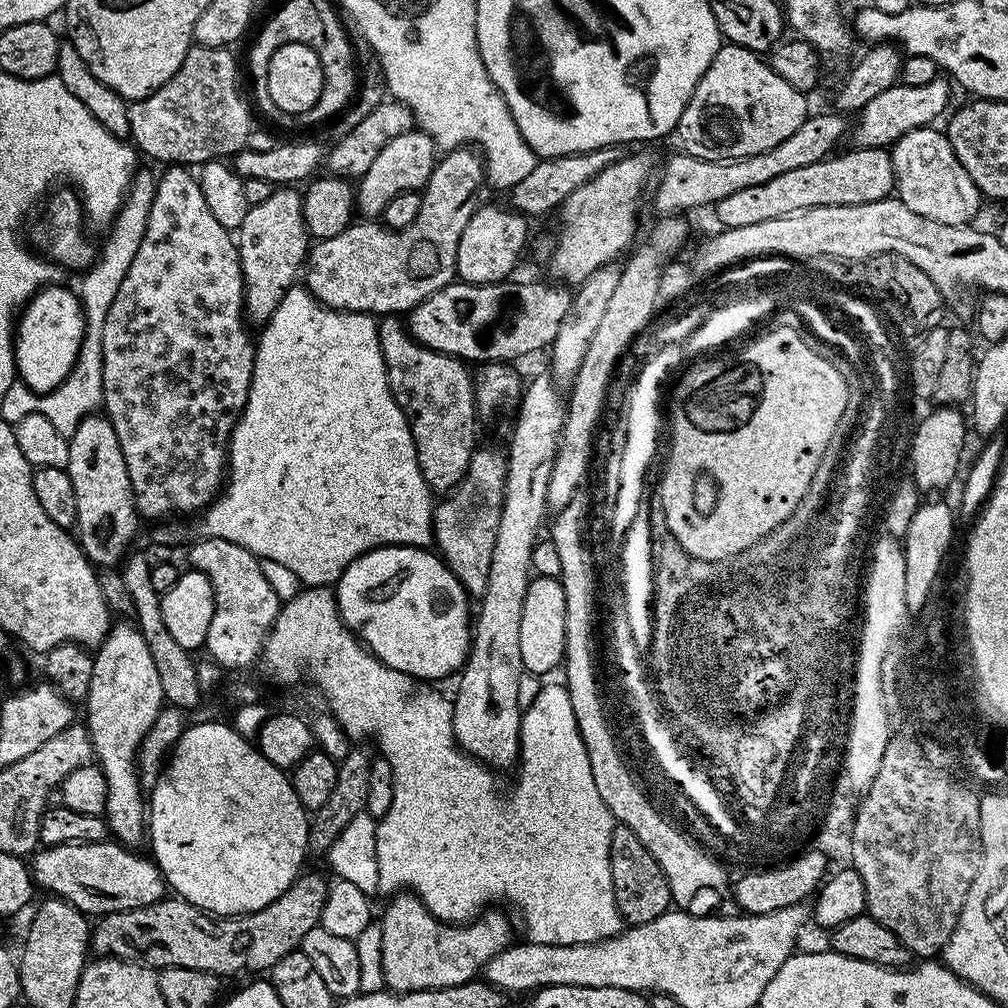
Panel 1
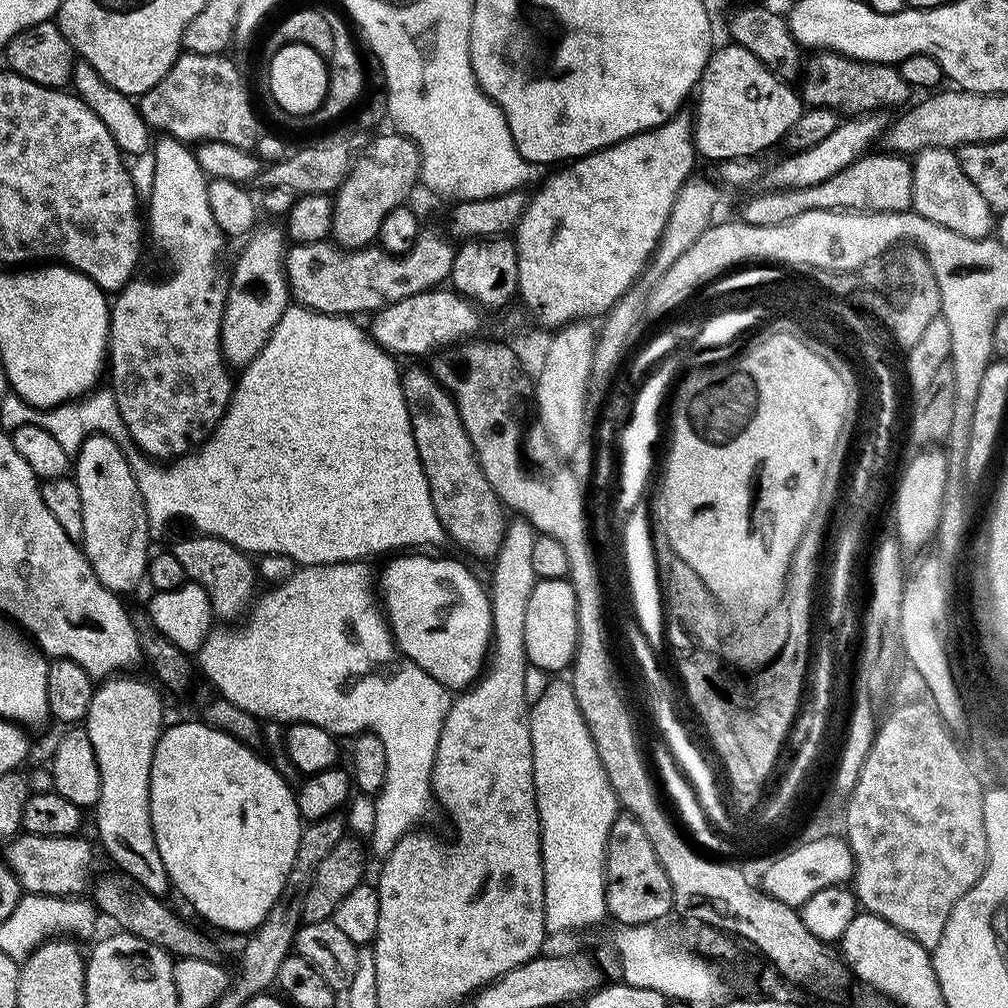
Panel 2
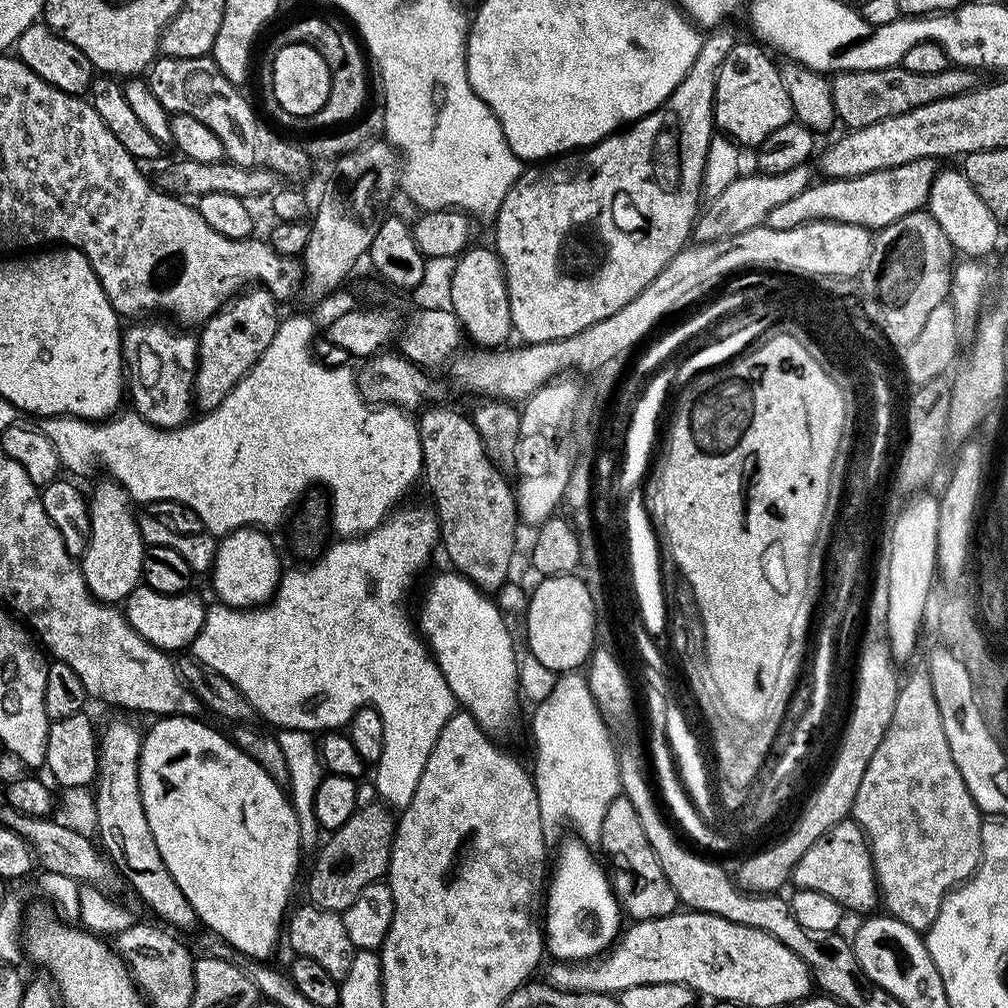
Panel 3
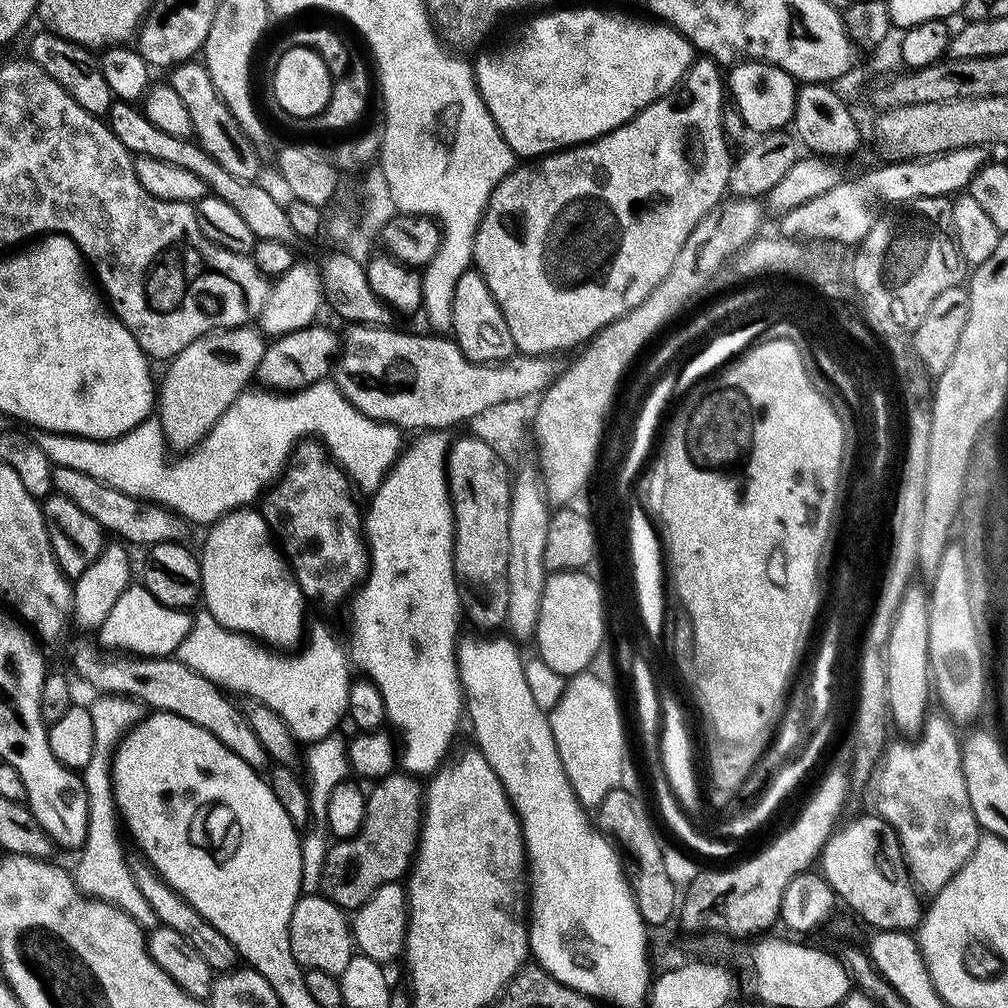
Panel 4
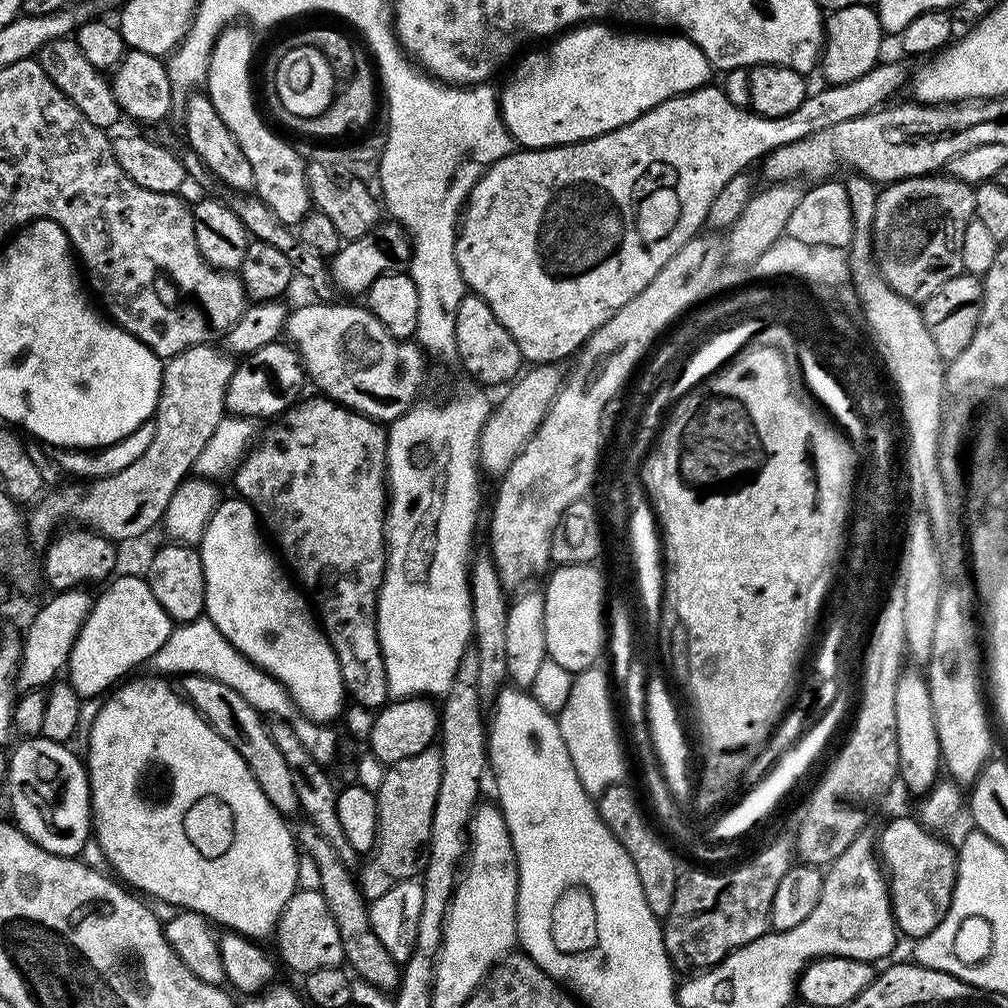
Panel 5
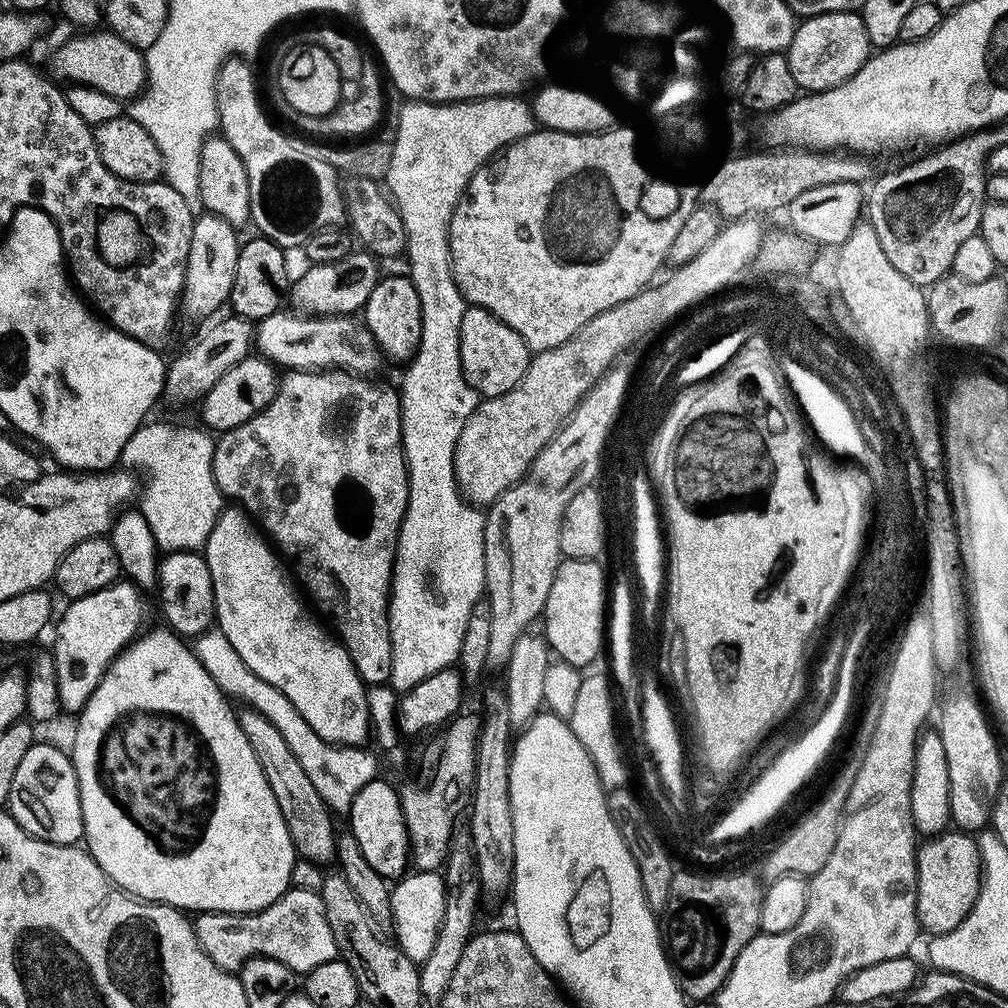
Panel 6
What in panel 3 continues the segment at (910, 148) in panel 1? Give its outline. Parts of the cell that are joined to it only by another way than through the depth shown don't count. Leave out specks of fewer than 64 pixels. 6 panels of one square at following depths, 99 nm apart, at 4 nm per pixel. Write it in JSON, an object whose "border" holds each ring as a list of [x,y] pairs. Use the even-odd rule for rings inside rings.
{"border":[[[937,171],[934,182],[930,186],[926,211],[932,215],[934,222],[942,226],[942,234],[952,243],[957,253],[968,258],[988,258],[1000,240],[1001,221],[990,214],[990,210],[978,198],[974,186],[965,178],[963,171]]]}

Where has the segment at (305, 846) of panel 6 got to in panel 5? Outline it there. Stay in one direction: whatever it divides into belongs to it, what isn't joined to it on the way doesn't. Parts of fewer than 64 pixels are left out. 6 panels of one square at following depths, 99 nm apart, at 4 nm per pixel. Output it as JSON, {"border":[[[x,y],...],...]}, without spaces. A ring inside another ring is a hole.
{"border":[[[185,675],[183,680],[182,692],[188,703],[193,704],[212,723],[214,728],[230,742],[230,746],[234,746],[234,750],[238,750],[250,774],[254,774],[266,798],[279,810],[281,816],[292,818],[295,812],[299,813],[301,806],[298,791],[295,789],[292,767],[286,762],[282,751],[275,745],[274,738],[269,732],[269,725],[262,713],[253,704],[246,702],[246,698],[238,694],[238,690],[230,690],[230,686],[222,686],[222,682],[214,678]]]}

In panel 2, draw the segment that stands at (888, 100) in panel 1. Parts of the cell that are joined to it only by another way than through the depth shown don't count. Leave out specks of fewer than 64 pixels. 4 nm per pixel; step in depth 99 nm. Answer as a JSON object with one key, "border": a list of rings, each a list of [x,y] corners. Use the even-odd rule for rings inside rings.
{"border":[[[885,111],[877,113],[864,113],[860,116],[847,117],[843,119],[828,138],[818,142],[817,145],[799,149],[789,153],[782,162],[765,169],[761,176],[760,184],[763,189],[772,191],[774,189],[802,189],[806,186],[817,185],[838,174],[839,170],[853,164],[865,155],[867,148],[875,139],[881,137],[890,123],[889,115]]]}

